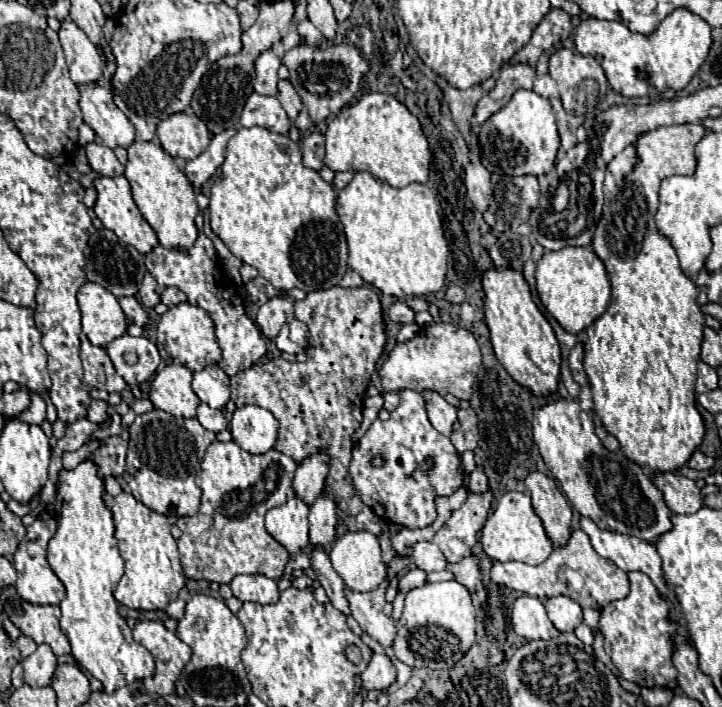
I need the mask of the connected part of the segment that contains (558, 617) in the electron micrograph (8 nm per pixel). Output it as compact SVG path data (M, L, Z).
M552 597L546 603L546 611L550 621L558 631L574 631L582 623L582 609L576 601L568 597Z

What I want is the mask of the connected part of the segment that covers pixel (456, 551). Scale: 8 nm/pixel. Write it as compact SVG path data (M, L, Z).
M490 491L482 495L468 493L468 501L458 511L454 511L444 527L434 535L432 543L440 547L448 563L458 563L460 559L464 559L464 555L468 555L468 551L472 551L472 547L476 545L476 535L480 527L484 527L490 503Z

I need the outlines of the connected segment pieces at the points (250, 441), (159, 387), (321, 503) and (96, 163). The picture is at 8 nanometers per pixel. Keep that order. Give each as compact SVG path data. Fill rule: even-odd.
M246 405L234 411L230 433L234 437L234 443L238 443L244 451L254 455L266 453L276 443L278 421L268 409Z
M166 365L152 381L150 401L174 417L196 417L200 399L192 391L192 371L184 365Z
M320 495L316 503L310 507L310 543L314 547L326 547L336 537L336 503Z
M88 143L86 145L86 157L94 171L98 171L102 177L116 177L124 173L124 165L116 159L114 151L106 145Z

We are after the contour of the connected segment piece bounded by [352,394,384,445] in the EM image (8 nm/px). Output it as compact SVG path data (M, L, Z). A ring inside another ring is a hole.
M381 394L367 397L363 402L363 421L360 427L352 435L352 443L355 445L360 437L366 433L371 423L378 418L379 412L383 409L384 398Z

